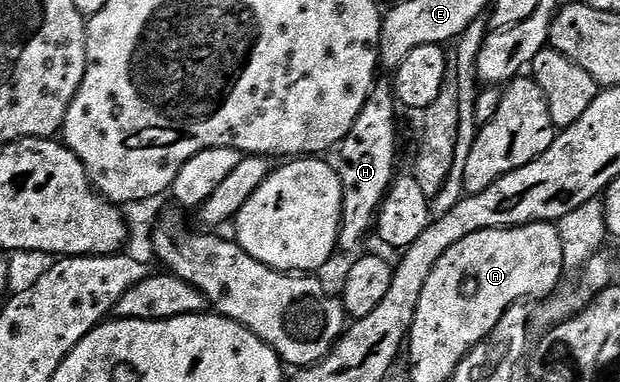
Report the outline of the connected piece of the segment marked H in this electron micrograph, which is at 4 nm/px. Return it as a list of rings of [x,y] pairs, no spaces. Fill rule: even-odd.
[[[377,84],[367,97],[353,128],[339,146],[341,164],[337,169],[342,182],[342,222],[338,247],[347,252],[355,249],[372,229],[374,220],[392,185],[397,170],[397,99],[390,85]]]

